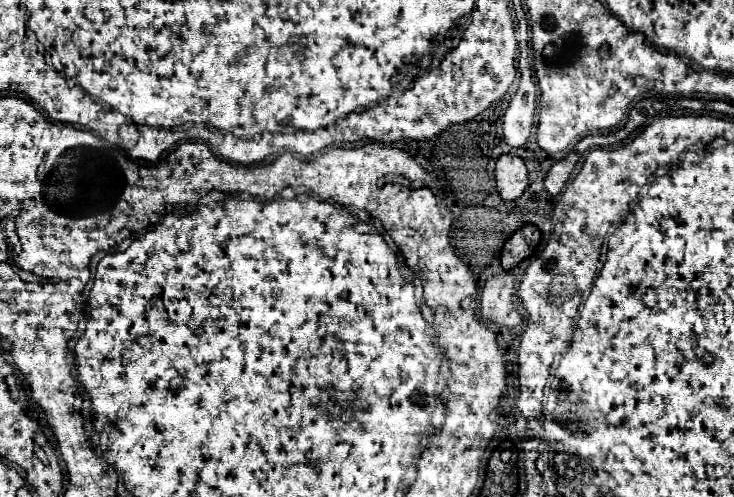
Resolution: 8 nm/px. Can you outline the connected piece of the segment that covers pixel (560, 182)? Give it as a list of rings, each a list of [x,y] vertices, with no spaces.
[[[570,151],[564,159],[560,159],[560,161],[556,161],[556,163],[552,165],[548,177],[544,179],[544,187],[546,187],[546,191],[548,191],[552,197],[562,191],[564,183],[566,183],[568,177],[572,175],[578,159],[580,159],[578,153],[576,153],[576,151]]]

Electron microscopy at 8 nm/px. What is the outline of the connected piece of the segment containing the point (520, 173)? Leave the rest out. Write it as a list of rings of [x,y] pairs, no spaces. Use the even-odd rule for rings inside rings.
[[[500,155],[496,161],[496,189],[502,199],[514,201],[528,187],[528,169],[526,161],[516,155]]]

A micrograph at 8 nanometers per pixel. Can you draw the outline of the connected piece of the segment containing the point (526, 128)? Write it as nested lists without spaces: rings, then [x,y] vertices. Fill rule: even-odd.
[[[522,73],[520,87],[504,113],[502,139],[510,147],[522,147],[528,141],[534,123],[534,113],[536,113],[536,97],[538,97],[538,89],[532,75]]]

